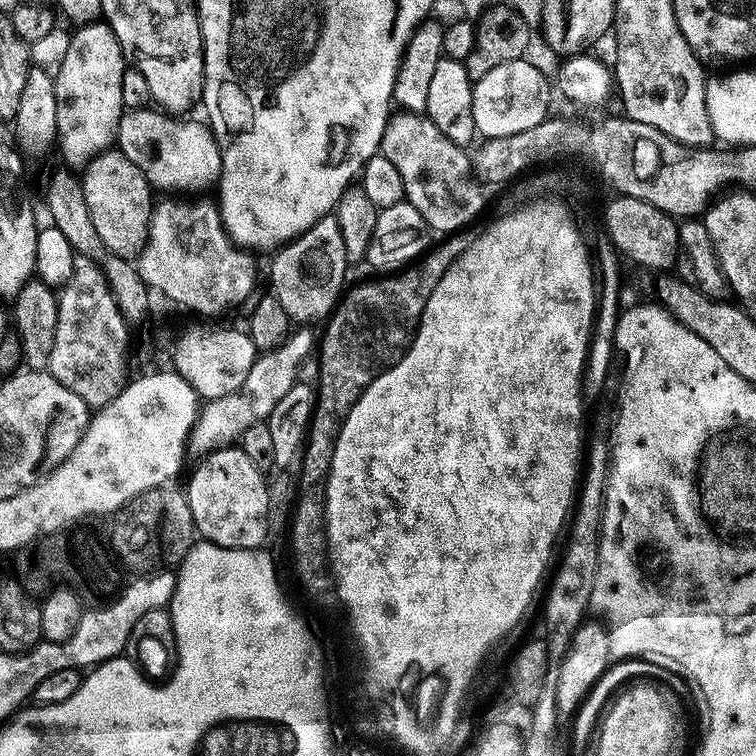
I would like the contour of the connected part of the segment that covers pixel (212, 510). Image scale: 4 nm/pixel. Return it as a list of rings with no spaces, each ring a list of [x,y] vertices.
[[[239,446],[216,448],[213,452],[201,455],[199,460],[200,465],[193,470],[192,477],[186,483],[186,495],[197,533],[209,544],[227,548],[260,548],[263,540],[270,536],[267,520],[269,481],[264,480],[265,473],[254,466],[254,462],[250,462],[244,449]]]

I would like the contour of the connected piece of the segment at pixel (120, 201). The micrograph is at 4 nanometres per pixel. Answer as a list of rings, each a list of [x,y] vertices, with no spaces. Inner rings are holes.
[[[113,146],[84,165],[80,185],[86,194],[90,220],[94,222],[98,236],[109,251],[129,258],[141,252],[150,230],[154,203],[154,189],[144,177],[144,171],[120,151],[119,147]]]

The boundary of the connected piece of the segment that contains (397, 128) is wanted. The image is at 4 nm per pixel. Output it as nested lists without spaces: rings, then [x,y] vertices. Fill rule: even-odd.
[[[403,110],[397,113],[397,116],[396,113],[389,115],[388,125],[382,134],[380,152],[390,158],[390,162],[394,162],[394,167],[398,169],[398,174],[402,174],[404,198],[410,206],[414,206],[414,210],[418,210],[418,214],[422,214],[429,229],[436,234],[459,233],[467,224],[474,223],[488,204],[488,196],[484,193],[485,185],[474,175],[474,164],[469,153],[467,156],[464,153],[467,151],[461,145],[450,142],[450,138],[446,138],[446,134],[442,134],[442,130],[438,130],[438,126],[434,126],[427,115]]]

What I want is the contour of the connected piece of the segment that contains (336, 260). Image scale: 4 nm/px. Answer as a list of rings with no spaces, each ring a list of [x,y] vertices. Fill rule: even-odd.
[[[329,214],[314,222],[310,230],[275,249],[273,256],[276,257],[272,260],[271,291],[278,302],[282,302],[286,314],[300,326],[311,325],[311,320],[327,321],[333,308],[340,303],[346,288],[344,275],[350,267],[346,246],[342,242],[342,230],[335,215]]]

